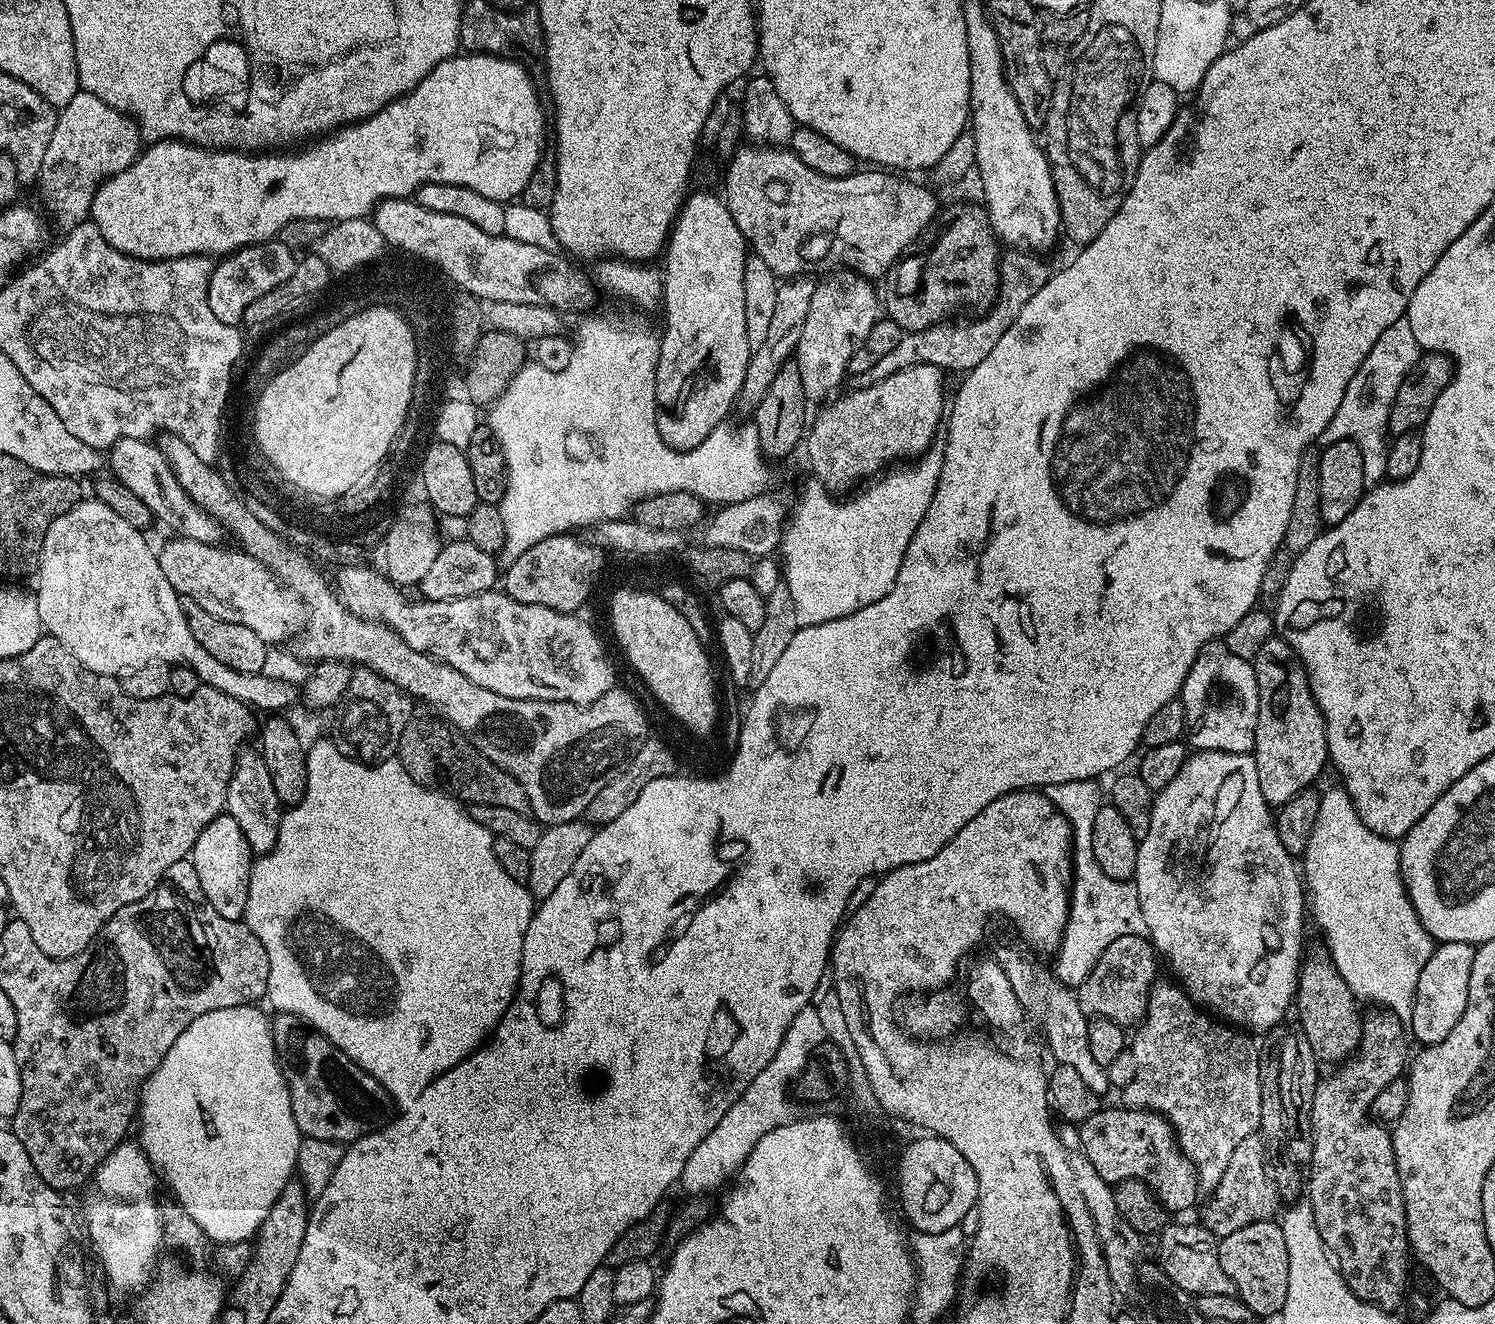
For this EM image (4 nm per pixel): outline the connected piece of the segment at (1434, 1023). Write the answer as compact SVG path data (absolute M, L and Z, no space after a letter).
M1440 942L1433 947L1426 966L1422 966L1422 974L1418 974L1418 986L1414 990L1414 998L1412 999L1410 1032L1411 1035L1413 1032L1421 1040L1421 1045L1427 1046L1442 1042L1442 1038L1446 1038L1446 1034L1450 1034L1450 1030L1454 1030L1454 1026L1458 1026L1458 1018L1462 1018L1468 1005L1470 968L1474 966L1475 953L1476 948L1466 942Z

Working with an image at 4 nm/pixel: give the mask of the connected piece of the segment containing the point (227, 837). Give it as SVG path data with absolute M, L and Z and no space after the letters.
M227 814L215 816L202 830L202 834L198 834L190 859L195 872L198 873L202 894L206 894L206 902L210 902L210 906L214 906L214 910L218 910L222 918L243 920L254 853L238 822L234 822L234 818Z

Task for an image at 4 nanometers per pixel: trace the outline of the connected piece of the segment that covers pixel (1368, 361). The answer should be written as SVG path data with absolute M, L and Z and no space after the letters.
M1406 318L1382 330L1382 338L1370 346L1370 354L1366 354L1366 358L1362 358L1362 366L1358 366L1358 374L1350 378L1350 386L1346 386L1346 394L1342 394L1342 406L1338 406L1334 418L1326 430L1322 430L1319 443L1327 446L1339 440L1353 440L1358 450L1362 450L1362 474L1376 476L1383 481L1388 457L1384 436L1388 432L1390 406L1394 406L1402 378L1410 374L1421 355L1422 350L1414 338L1414 330L1410 330L1410 322Z

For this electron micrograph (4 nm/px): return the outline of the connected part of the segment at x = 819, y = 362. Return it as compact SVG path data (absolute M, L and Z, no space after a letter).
M836 270L828 275L832 274L817 283L814 298L810 298L810 311L806 313L802 338L798 338L794 357L798 374L802 374L804 398L808 402L827 401L837 391L835 388L843 382L844 376L846 380L849 375L848 363L854 358L854 350L866 342L870 326L882 316L882 300L877 289L876 292L872 289L873 281L869 277L851 270Z

